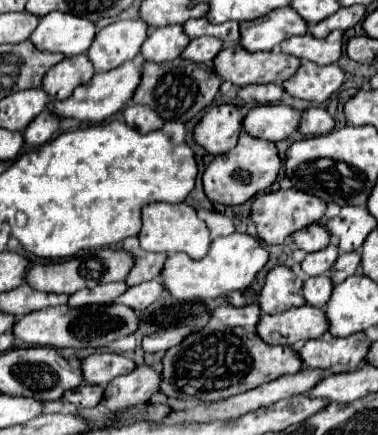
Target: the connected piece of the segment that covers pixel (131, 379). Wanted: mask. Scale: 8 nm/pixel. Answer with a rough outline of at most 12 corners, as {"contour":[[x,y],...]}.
{"contour":[[142,364],[106,386],[108,412],[150,400],[160,372]]}

